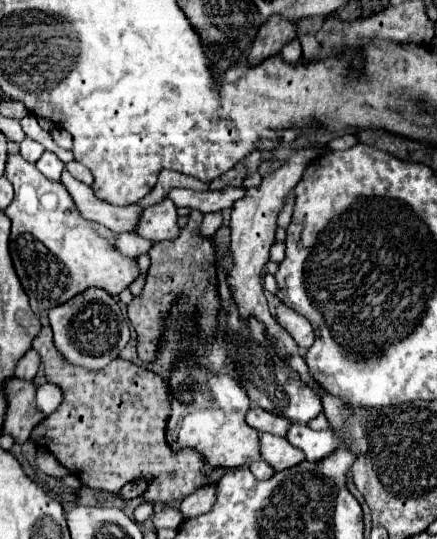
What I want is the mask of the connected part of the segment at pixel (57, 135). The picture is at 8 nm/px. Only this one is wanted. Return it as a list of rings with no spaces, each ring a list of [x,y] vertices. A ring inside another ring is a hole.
[[[56,127],[50,133],[58,146],[65,150],[71,150],[71,134],[69,132],[63,128]]]

